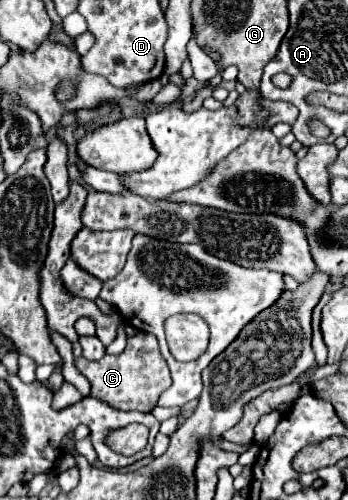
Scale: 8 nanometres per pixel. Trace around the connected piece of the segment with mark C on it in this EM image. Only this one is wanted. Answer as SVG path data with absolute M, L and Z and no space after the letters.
M139 332L137 336L129 338L125 350L119 356L105 354L97 362L77 358L75 366L91 382L91 396L93 398L99 398L99 400L103 400L109 406L119 408L119 410L151 412L157 404L159 394L163 390L167 390L171 384L169 368L159 352L157 338L153 334L147 334L147 332Z

